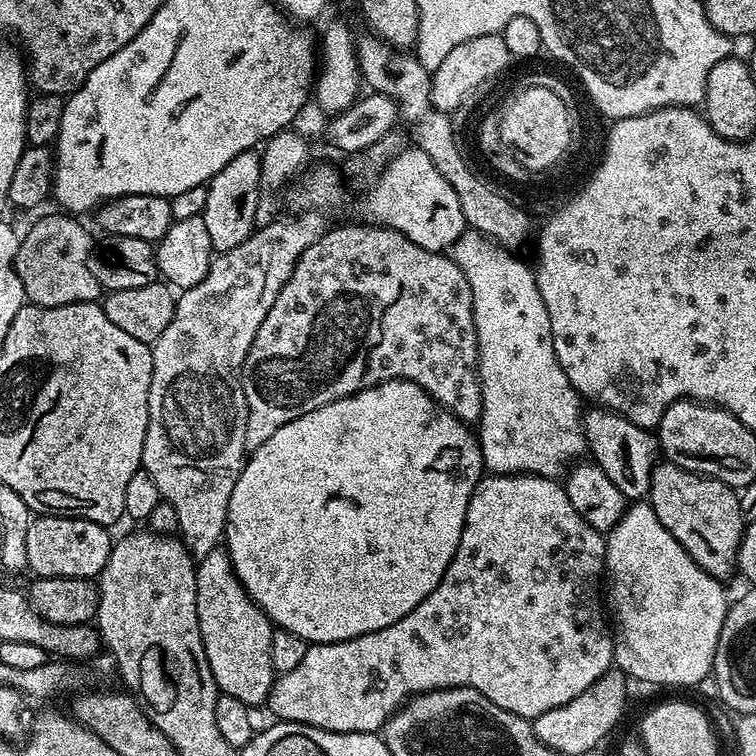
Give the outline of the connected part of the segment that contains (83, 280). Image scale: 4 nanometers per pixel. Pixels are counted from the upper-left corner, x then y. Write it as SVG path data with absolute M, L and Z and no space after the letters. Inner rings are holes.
M72 214L44 216L23 233L16 255L16 276L22 282L24 295L43 308L67 304L90 304L99 301L102 289L90 270L94 239Z

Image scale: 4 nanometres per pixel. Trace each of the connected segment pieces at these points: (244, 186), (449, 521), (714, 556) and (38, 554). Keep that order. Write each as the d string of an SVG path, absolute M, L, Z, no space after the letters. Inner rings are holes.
M259 151L243 152L238 158L230 158L218 174L209 180L204 221L206 231L210 233L213 253L219 254L226 250L234 250L234 246L242 246L246 238L256 231L256 215L260 205L260 157Z
M387 380L363 388L353 396L338 398L318 410L310 410L310 414L302 414L302 418L294 418L294 422L286 422L286 426L274 430L262 446L251 449L238 482L234 482L234 494L230 494L228 524L224 527L226 551L242 586L276 628L298 634L298 638L309 644L346 642L374 630L386 630L386 626L394 626L398 618L406 618L406 614L410 614L410 610L414 610L414 606L418 606L418 602L442 582L462 538L466 506L470 506L470 498L485 472L477 433L469 425L453 412L441 408L414 381Z
M660 462L652 472L652 485L646 500L652 505L654 514L658 514L658 522L678 538L682 550L686 550L702 570L721 582L737 571L736 559L746 527L737 489L677 464Z
M44 514L33 519L30 534L26 534L26 558L28 568L36 571L37 577L61 576L62 578L89 578L99 577L100 571L106 566L106 558L110 558L113 537L108 537L109 529L102 524L95 524L89 520L82 520L74 516L63 514Z

